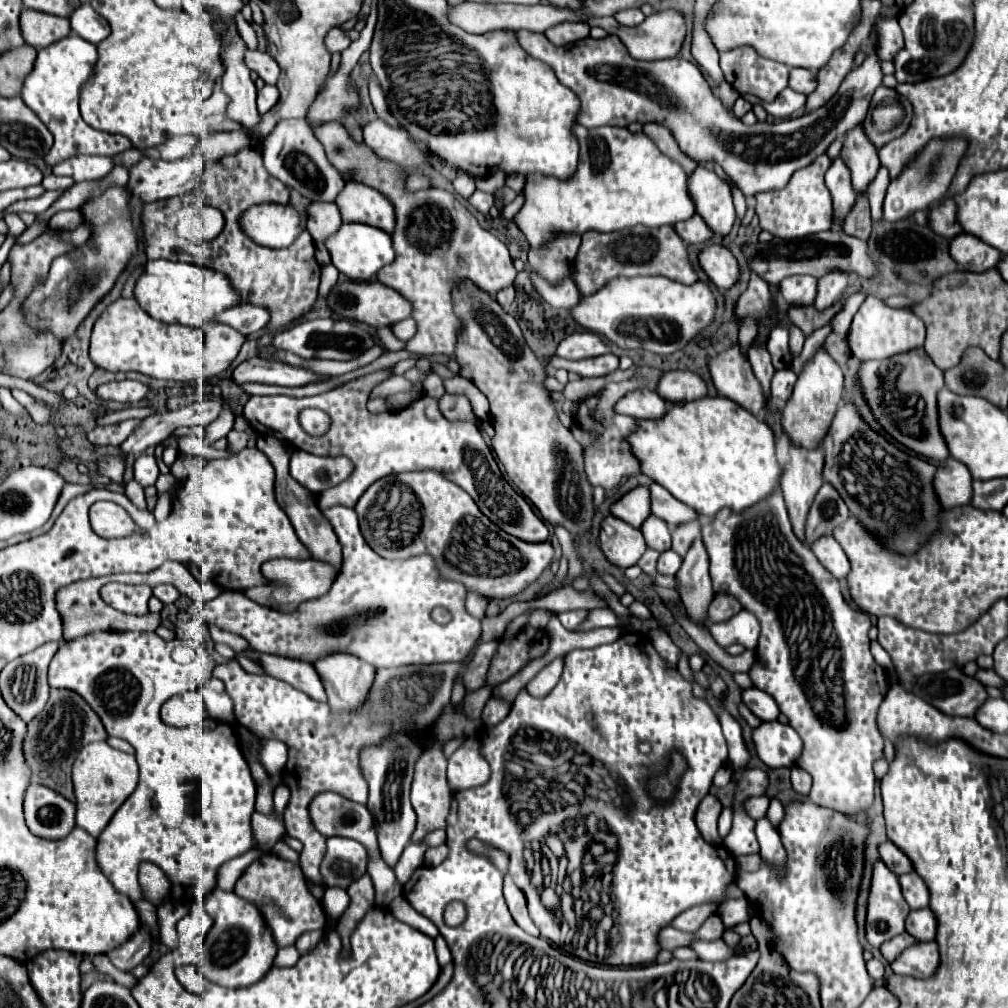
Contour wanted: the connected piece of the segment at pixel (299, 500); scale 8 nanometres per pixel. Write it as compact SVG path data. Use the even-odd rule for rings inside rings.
M259 437L257 439L257 447L265 453L265 457L269 457L269 463L275 469L275 495L277 495L277 503L289 515L291 525L293 525L299 541L311 551L311 555L315 559L327 561L327 563L331 563L335 567L341 567L341 545L337 541L337 535L335 535L331 523L325 519L325 515L317 507L311 491L305 489L303 485L295 483L295 479L289 475L289 457L291 457L293 449L289 445L285 445L283 441L275 439L275 437Z

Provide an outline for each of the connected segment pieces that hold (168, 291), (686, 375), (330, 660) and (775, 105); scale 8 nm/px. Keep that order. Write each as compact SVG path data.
M167 259L145 263L143 273L135 283L133 297L137 299L139 307L153 319L189 327L201 327L207 321L213 321L213 313L219 313L221 309L229 309L241 303L237 291L229 287L229 281L221 273L213 273L211 269L199 265L171 263Z
M667 371L661 375L659 383L657 383L657 393L669 403L669 405L683 405L685 401L695 401L703 395L707 395L707 385L705 381L693 373L693 371Z
M331 653L315 661L313 667L323 677L329 705L335 711L353 711L363 705L373 683L373 665L351 653Z
M783 89L781 95L777 95L777 99L773 103L763 103L765 111L777 119L785 119L789 115L793 115L795 111L803 109L805 107L805 95L793 91L793 89Z

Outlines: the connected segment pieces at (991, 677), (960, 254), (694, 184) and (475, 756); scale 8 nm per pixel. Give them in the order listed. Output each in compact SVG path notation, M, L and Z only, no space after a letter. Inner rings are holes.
M979 669L979 671L975 673L975 677L977 677L981 683L989 683L989 685L993 685L993 687L1005 685L1005 681L1001 681L993 669Z
M961 233L951 239L949 255L961 269L975 273L983 273L985 269L995 267L1001 259L1001 253L995 247L983 243L969 233Z
M699 165L689 175L687 187L695 203L695 213L703 217L713 233L729 235L735 223L735 207L729 185L721 181L713 169Z
M469 737L448 759L447 780L452 791L485 785L491 777L489 763L479 753L479 741Z

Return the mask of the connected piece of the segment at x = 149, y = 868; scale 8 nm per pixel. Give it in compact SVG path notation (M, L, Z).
M141 863L139 867L139 881L145 889L145 897L153 901L153 905L161 905L169 893L169 881L165 881L165 873L155 869L151 863Z

